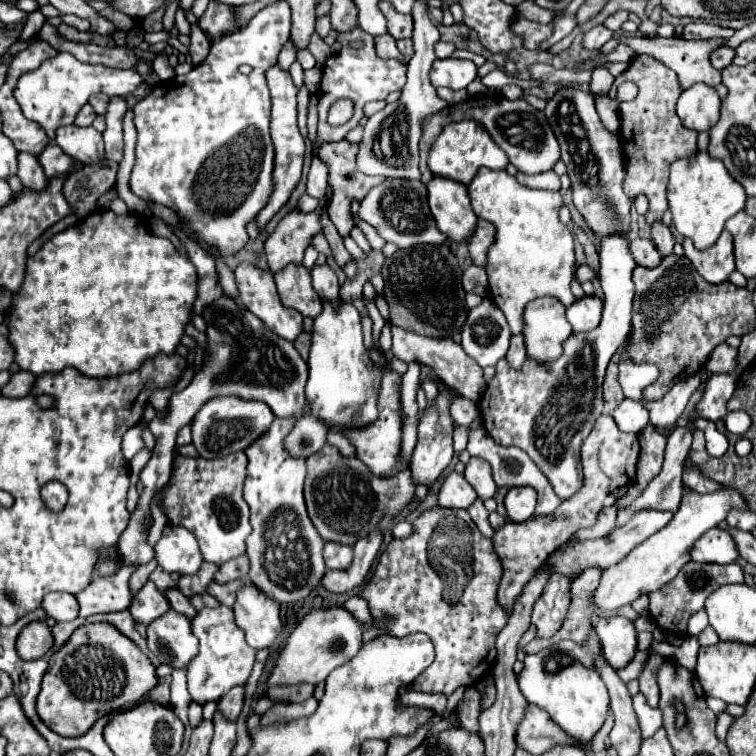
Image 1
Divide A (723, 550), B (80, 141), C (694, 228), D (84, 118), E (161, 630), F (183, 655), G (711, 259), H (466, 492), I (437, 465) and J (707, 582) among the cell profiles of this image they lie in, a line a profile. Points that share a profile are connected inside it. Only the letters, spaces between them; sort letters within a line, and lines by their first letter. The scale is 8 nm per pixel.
A
B
C
D
E F
G
H
I
J

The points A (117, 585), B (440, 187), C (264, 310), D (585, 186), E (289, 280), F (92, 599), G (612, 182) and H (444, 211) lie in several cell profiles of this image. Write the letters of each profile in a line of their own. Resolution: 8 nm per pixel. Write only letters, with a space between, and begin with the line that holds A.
A F
B H
C
D G
E

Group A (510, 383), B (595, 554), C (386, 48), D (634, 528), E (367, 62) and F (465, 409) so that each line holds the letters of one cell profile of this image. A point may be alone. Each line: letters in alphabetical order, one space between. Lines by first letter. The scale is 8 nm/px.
A
B D
C
E
F

